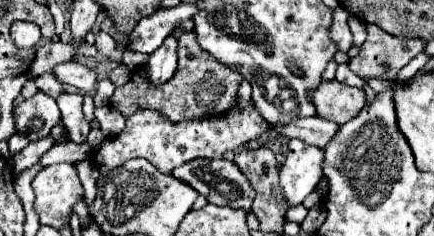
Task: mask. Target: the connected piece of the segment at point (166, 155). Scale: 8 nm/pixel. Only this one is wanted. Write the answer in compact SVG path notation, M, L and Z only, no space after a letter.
M250 104L244 112L238 112L238 108L234 108L224 118L184 120L178 124L166 120L154 110L140 110L126 120L126 128L122 134L104 140L104 146L94 154L94 162L100 170L100 176L122 166L132 158L144 158L150 164L154 164L160 172L170 174L172 168L194 158L222 158L226 150L242 148L248 140L258 138L268 128L270 126L254 108L254 104Z

